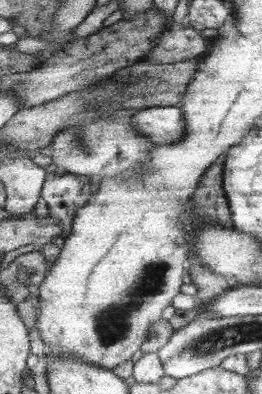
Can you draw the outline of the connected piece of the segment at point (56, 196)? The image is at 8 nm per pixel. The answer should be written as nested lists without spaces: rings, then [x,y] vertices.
[[[49,172],[42,189],[42,198],[47,204],[50,214],[62,225],[62,234],[51,243],[39,249],[46,255],[48,267],[60,257],[66,239],[72,234],[72,225],[76,214],[91,201],[93,183],[91,176],[77,175],[67,172],[62,175]]]

